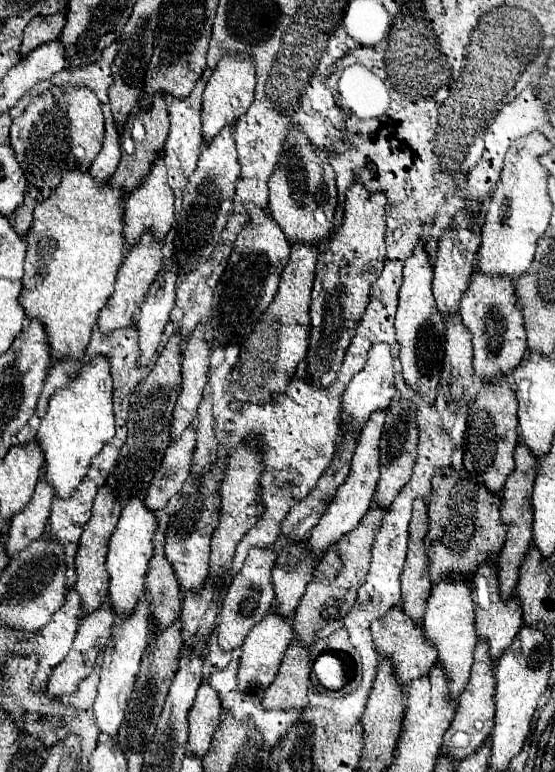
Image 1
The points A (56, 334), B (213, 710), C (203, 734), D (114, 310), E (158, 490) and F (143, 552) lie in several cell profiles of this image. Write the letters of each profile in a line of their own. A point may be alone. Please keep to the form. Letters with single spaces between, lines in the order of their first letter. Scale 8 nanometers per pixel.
A
B C
D
E
F

